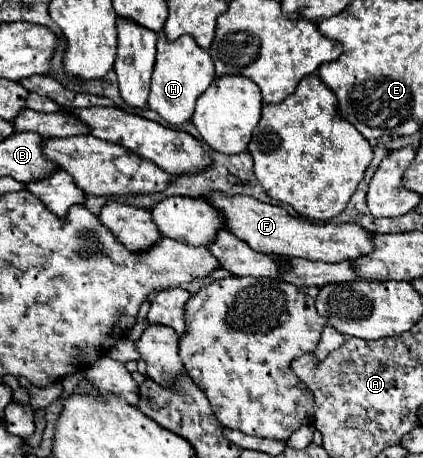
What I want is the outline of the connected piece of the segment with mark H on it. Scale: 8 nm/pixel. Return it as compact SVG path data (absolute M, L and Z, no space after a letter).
M161 31L157 37L157 61L151 77L151 93L149 93L149 109L157 111L171 125L183 125L191 121L197 97L207 89L207 85L215 79L213 59L201 49L191 35L183 35L175 41L169 41Z

